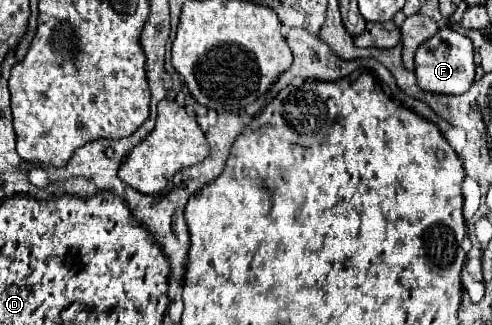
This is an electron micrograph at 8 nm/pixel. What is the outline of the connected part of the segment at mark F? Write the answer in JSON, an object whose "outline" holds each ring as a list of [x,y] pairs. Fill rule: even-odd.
{"outline":[[[440,28],[440,32],[422,44],[416,52],[416,80],[424,90],[438,92],[438,94],[464,94],[470,84],[474,82],[474,46],[472,40],[454,32],[452,28]]]}

